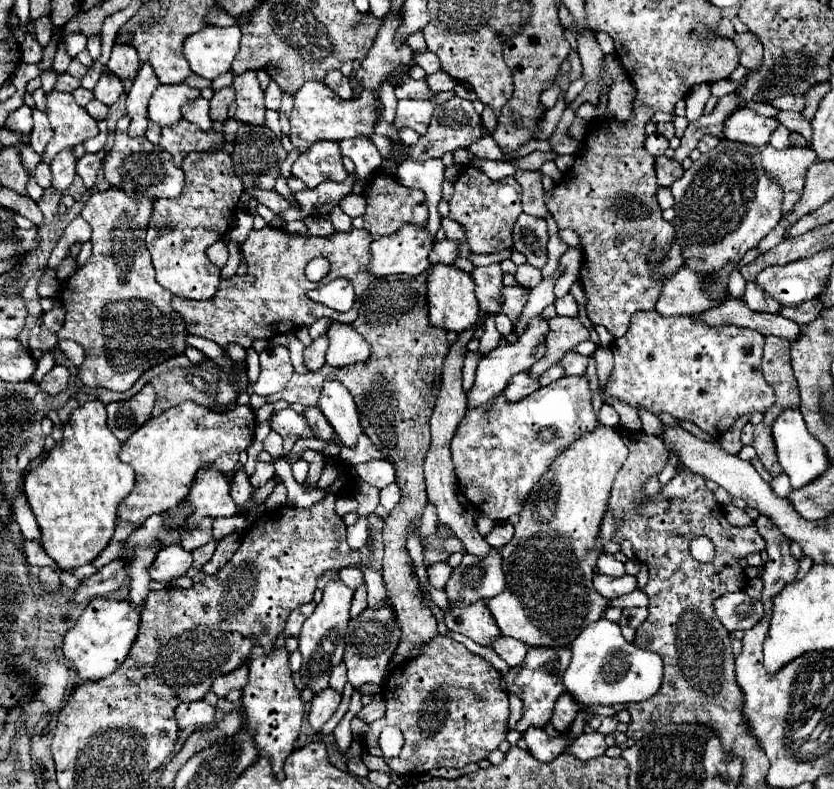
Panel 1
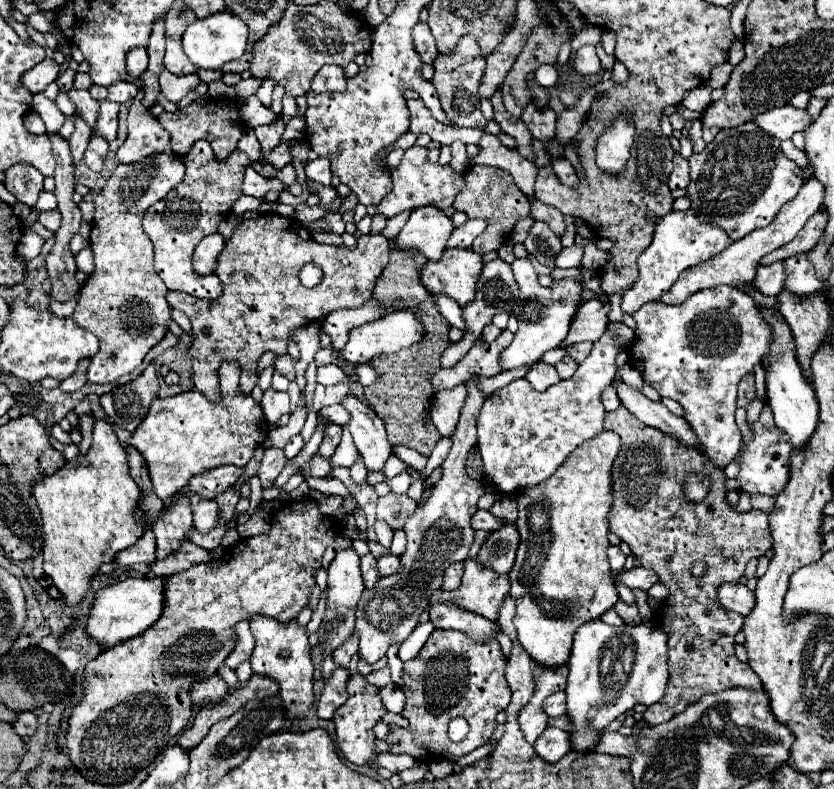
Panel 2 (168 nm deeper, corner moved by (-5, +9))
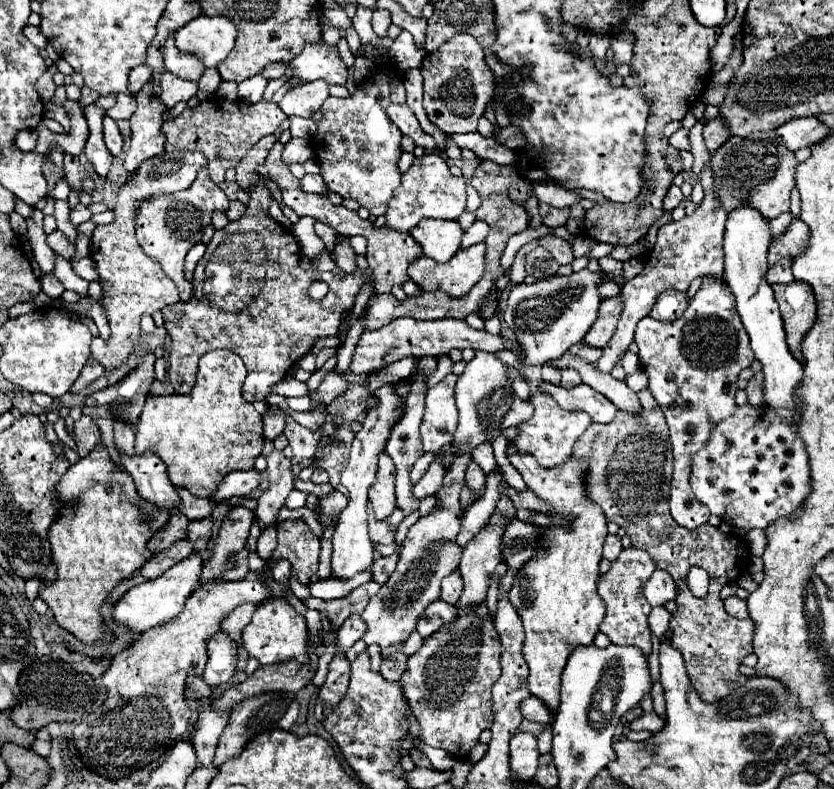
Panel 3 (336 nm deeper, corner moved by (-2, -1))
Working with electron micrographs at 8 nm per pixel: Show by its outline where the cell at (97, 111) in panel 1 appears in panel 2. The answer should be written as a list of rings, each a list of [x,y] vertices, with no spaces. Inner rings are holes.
[[[101,100],[101,110],[99,110],[99,120],[97,120],[97,130],[113,142],[117,138],[117,114],[119,114],[119,104],[113,104],[109,100]]]

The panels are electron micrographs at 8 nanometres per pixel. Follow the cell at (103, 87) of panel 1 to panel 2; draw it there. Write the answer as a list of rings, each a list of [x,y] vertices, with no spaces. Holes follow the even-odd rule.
[[[117,82],[117,84],[113,84],[113,86],[109,88],[109,100],[111,100],[111,102],[119,102],[119,104],[123,104],[123,102],[133,100],[133,98],[137,96],[137,92],[139,92],[139,88],[137,88],[135,84]]]

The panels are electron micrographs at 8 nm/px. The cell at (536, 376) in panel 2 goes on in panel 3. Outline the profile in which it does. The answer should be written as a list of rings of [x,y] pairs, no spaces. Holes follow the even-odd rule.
[[[540,382],[538,388],[540,388],[540,392],[550,394],[560,408],[584,410],[594,418],[594,422],[606,424],[618,412],[618,410],[614,410],[614,404],[608,398],[602,398],[602,394],[598,394],[596,390],[592,390],[586,384],[574,386],[574,388],[564,388],[564,386],[556,386],[550,382]]]

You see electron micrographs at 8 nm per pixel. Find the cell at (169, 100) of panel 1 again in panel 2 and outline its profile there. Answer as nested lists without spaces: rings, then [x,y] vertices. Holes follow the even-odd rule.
[[[163,70],[161,76],[159,76],[161,92],[165,94],[167,100],[171,100],[171,102],[175,102],[175,104],[177,104],[183,96],[187,96],[191,90],[195,90],[199,82],[201,82],[201,80],[199,80],[197,74],[177,76],[177,74],[171,74],[171,72]]]

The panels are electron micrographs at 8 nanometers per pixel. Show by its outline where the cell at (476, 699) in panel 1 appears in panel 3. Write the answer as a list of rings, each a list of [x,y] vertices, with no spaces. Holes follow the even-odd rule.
[[[482,604],[482,610],[474,614],[458,612],[454,626],[444,626],[438,634],[424,640],[422,648],[408,658],[408,668],[400,678],[404,696],[420,722],[420,738],[424,744],[448,750],[456,758],[466,758],[470,750],[480,742],[480,732],[492,726],[492,686],[500,676],[500,642],[494,630],[492,616]]]

